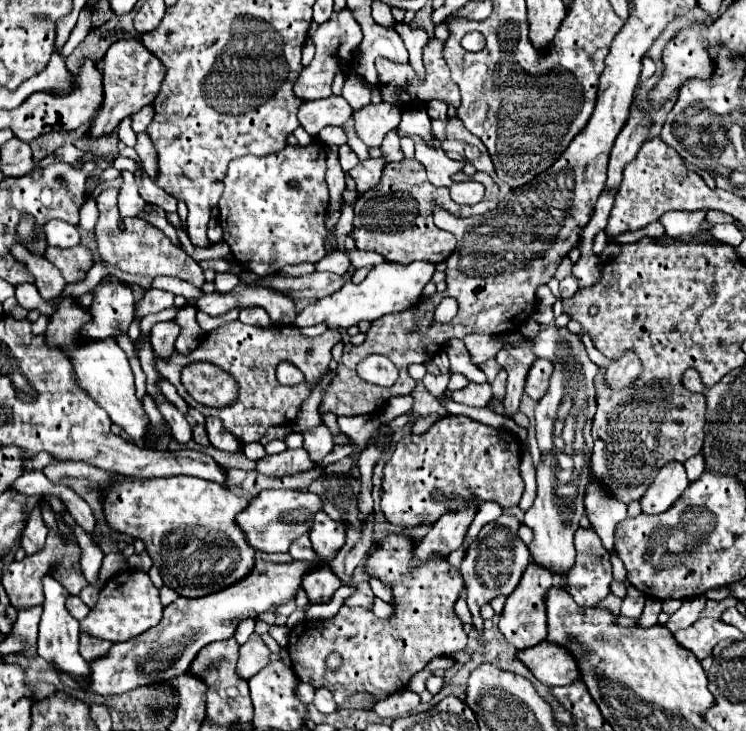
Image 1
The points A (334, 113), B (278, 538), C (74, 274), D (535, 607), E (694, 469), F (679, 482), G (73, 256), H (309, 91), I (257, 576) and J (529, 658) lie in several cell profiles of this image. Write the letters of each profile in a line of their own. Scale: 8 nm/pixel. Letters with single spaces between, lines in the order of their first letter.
A
B
C G
D
E
F
H
I
J

